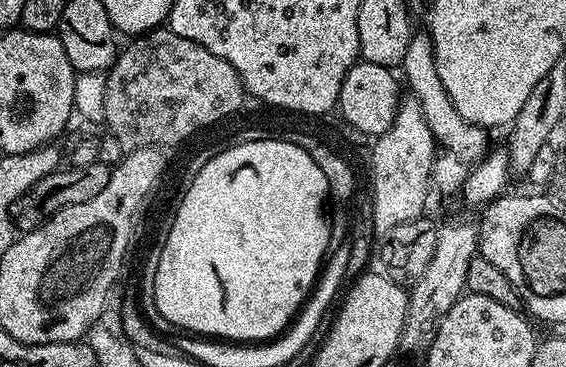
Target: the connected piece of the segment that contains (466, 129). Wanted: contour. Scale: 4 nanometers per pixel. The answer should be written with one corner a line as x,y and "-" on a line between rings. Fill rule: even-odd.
416,34
411,38
408,42
408,50
404,50
400,72
404,77
405,87
406,84
410,87
407,88
409,95
415,96
422,104
424,122
428,122
428,130
432,130
437,147
443,153
454,156
465,166
473,166
485,158
492,148
492,143
490,144
489,138
486,137
489,136
487,129
460,118
460,110
452,106
452,98
448,98
448,90
444,90
444,82
440,82
440,74
436,74
434,44
429,35

